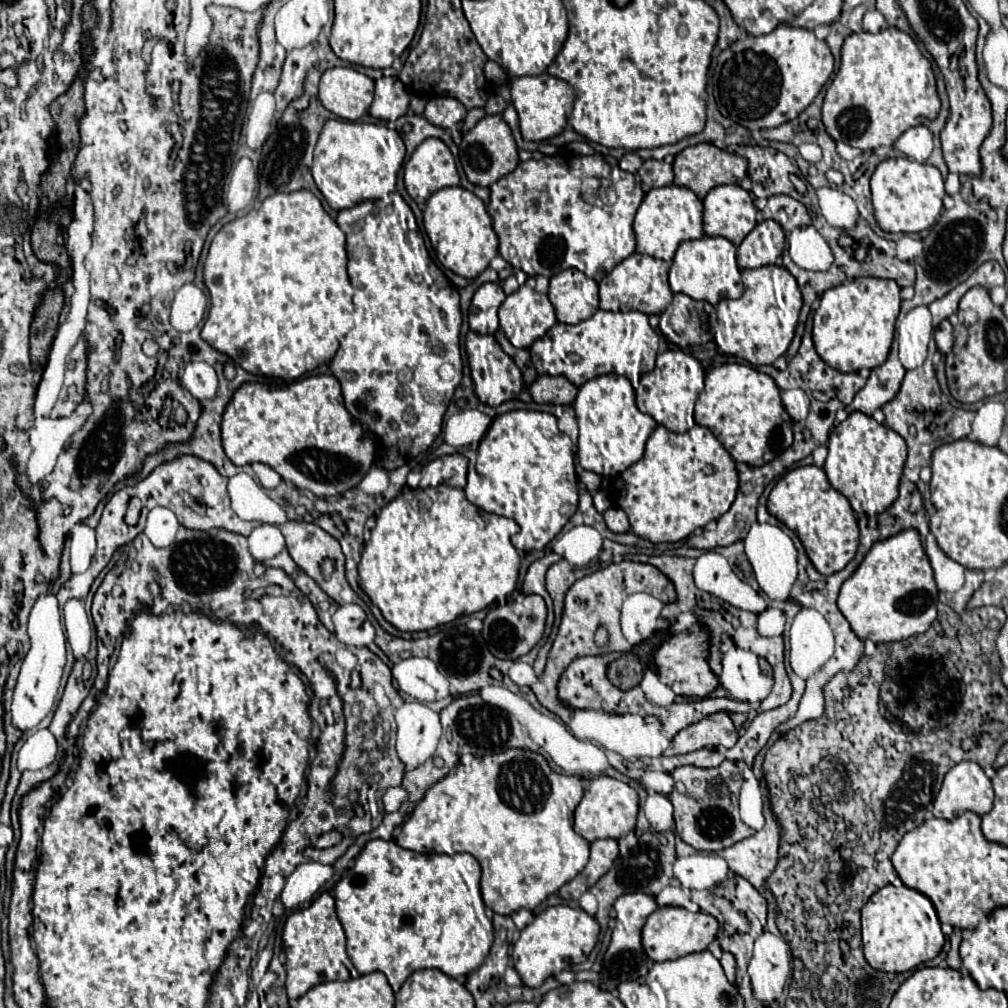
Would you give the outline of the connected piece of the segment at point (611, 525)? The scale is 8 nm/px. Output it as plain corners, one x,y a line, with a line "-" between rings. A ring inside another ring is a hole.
610,507
608,511
604,511
604,521
606,521
608,529
614,533
626,533
630,529
626,513
618,507

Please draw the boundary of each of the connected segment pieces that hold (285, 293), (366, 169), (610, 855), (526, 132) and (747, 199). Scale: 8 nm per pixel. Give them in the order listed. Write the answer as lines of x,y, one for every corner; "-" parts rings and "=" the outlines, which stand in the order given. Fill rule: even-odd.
306,191
274,193
248,215
224,225
210,243
204,263
204,283
210,291
210,311
202,339
230,355
252,375
300,379
304,373
332,361
340,339
354,327
354,287
346,273
346,235
324,211
320,199
=
332,119
326,121
316,143
312,176
328,205
340,211
392,193
396,189
396,175
404,164
404,153
404,141
386,125
=
598,839
590,845
590,861
584,867
582,873
578,873
572,881
568,881
564,887
560,887
558,895
564,901
580,899
584,891
588,891
614,863
618,857
618,843
614,839
=
548,73
536,75
536,77
516,77
510,83
510,97
512,105
518,111
520,119
520,131
524,141
544,141
550,139
566,127
566,121
572,113
572,103
574,103
574,89
566,85
566,81
552,77
=
718,185
704,199
704,231
706,235
718,235
734,245
740,245
744,237
756,227
756,207
748,191
740,185

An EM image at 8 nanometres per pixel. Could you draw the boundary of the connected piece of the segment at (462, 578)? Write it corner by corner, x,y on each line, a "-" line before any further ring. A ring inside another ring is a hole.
438,485
438,487
428,487
428,489
414,489
414,491
410,491
408,497
398,495
394,501
390,501
380,511
380,515
376,519
376,527
372,529
372,537
364,545
362,559
358,563
358,583
360,583
362,591
370,597
370,601
382,611
384,619
388,623
392,623
400,631
426,631
426,629
432,629
432,627
438,627
438,625
446,625
446,623
454,621
460,615
470,615
470,613
482,611
488,605
504,605
507,603
510,593
516,589
518,571
520,571
520,557
518,557
514,545
510,543
510,537
516,531
518,531
518,525
516,525
514,519
500,517
500,515
490,515
490,513
488,513
488,519
484,519
480,515
480,509
466,499
464,489
456,489
456,487
450,487
450,485

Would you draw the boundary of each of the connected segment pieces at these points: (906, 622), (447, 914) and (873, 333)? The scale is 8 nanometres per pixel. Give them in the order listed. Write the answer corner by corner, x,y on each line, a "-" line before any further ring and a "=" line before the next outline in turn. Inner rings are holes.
906,529
884,541
876,541
868,551
866,559
862,561
862,565
856,569
856,573
842,585
838,597
838,607
842,615
848,619
854,633
860,639
872,639
874,643
902,641
912,635
924,633
936,619
936,603
938,603
938,587
934,583
934,573
922,547
920,533
916,529
=
374,839
364,845
352,869
334,887
336,913
348,937
348,955
360,975
382,971
394,989
418,969
440,969
448,977
466,975
490,951
494,941
492,921
486,917
486,905
480,895
480,865
470,853
436,855
402,849
394,841
=
858,277
824,291
820,297
820,307
814,313
812,339
816,353
828,367
842,373
882,365
892,347
900,303
900,287
892,279

